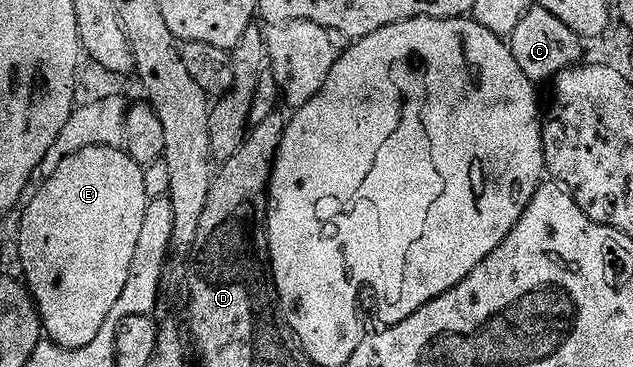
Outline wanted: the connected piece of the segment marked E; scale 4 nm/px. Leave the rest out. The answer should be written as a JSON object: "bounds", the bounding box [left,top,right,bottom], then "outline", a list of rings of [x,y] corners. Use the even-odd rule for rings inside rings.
{"bounds":[18,147,148,348],"outline":[[[121,147],[80,150],[73,152],[71,156],[59,159],[57,163],[58,169],[51,174],[50,181],[34,197],[32,197],[33,195],[29,197],[30,205],[28,205],[29,200],[25,205],[26,213],[23,214],[22,225],[18,228],[18,256],[22,259],[22,272],[26,275],[24,283],[29,288],[31,296],[34,297],[38,312],[42,315],[42,327],[45,335],[52,343],[58,344],[61,348],[87,348],[92,342],[92,338],[96,338],[96,334],[100,334],[112,306],[116,306],[120,294],[124,294],[124,282],[128,282],[130,277],[132,254],[136,254],[136,246],[140,242],[140,230],[144,226],[144,214],[148,203],[145,176],[147,173]]]}

